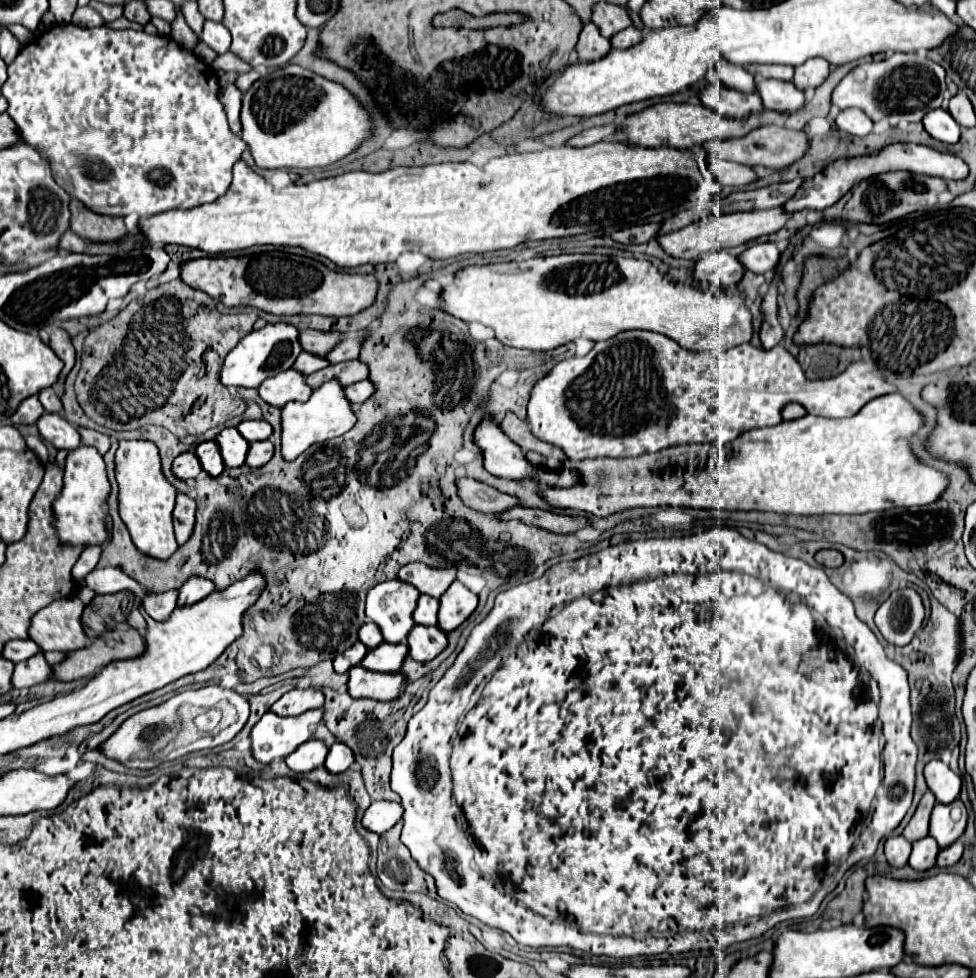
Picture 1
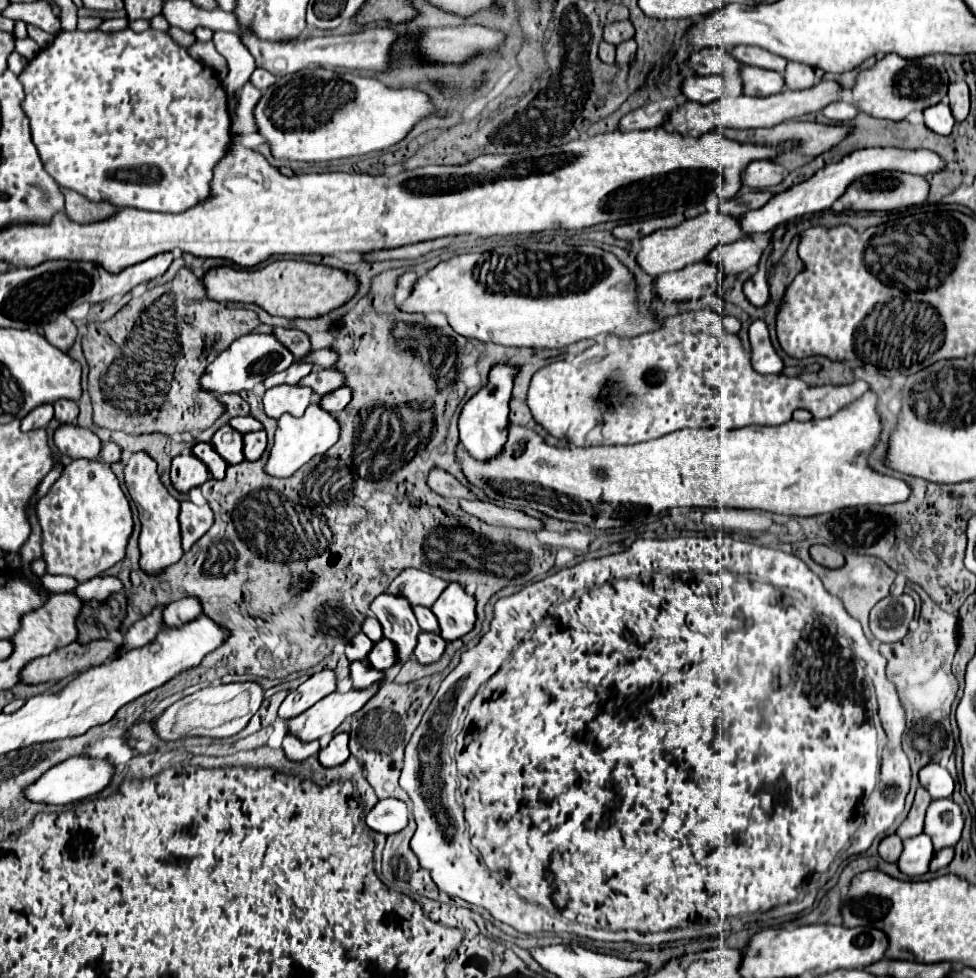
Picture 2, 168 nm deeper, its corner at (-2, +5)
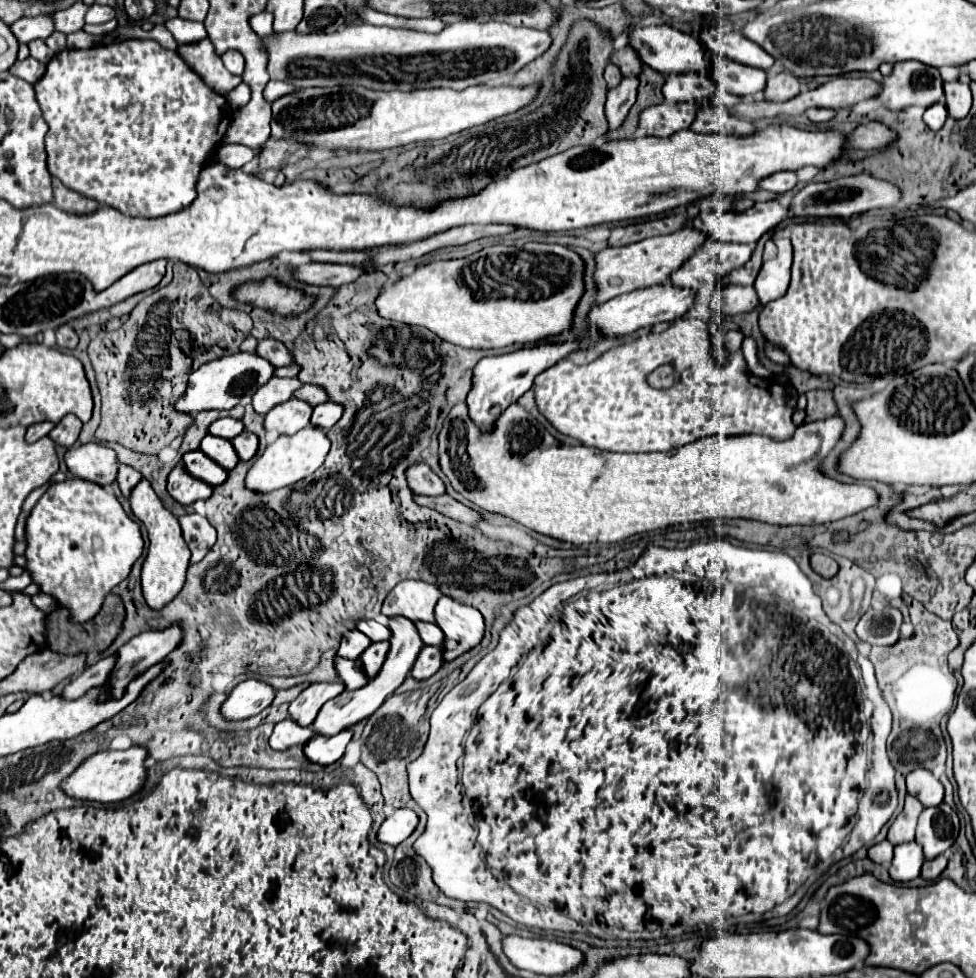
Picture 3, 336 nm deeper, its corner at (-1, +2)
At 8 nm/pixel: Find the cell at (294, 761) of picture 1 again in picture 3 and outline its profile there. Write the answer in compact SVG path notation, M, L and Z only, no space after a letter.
M283 719L275 725L273 735L271 735L271 747L277 751L285 751L287 747L293 745L301 745L307 743L307 739L311 739L315 733L309 727L301 727L297 721L293 719Z

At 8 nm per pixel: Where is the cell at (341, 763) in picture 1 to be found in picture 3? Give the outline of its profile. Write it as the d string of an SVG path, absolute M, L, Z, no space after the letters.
M345 729L343 733L337 733L337 735L331 735L331 737L315 735L315 739L309 739L303 745L303 753L313 763L331 765L331 763L335 763L335 761L339 761L343 757L345 747L351 741L351 737L353 737L351 729Z

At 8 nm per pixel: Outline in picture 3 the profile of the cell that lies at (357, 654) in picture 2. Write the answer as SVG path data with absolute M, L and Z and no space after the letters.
M353 629L353 631L347 631L341 639L341 645L337 649L337 655L339 657L345 657L345 659L359 659L359 655L371 645L371 639L367 639L367 635L363 635L361 631Z

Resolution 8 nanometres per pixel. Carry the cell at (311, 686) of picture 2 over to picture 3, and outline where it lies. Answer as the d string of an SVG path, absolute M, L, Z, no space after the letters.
M339 681L337 683L311 683L305 691L301 691L301 695L293 703L289 703L289 717L301 723L303 727L311 727L323 703L327 703L329 699L335 699L343 691L345 687Z

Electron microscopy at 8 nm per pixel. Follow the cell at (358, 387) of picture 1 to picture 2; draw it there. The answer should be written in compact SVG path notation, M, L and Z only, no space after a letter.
M344 386L344 388L338 388L336 392L330 392L328 396L322 396L320 406L328 408L328 412L336 414L342 408L346 408L350 404L350 400L352 400L352 390L348 386Z

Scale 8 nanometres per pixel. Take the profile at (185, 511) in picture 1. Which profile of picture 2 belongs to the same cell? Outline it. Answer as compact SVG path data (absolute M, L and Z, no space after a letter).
M190 500L180 502L180 530L182 530L182 548L188 550L198 538L202 538L212 526L212 510L196 506Z

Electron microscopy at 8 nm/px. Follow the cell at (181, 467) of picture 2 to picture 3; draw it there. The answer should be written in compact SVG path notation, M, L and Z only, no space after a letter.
M177 465L169 473L167 491L177 503L191 505L197 499L209 499L213 493L213 487L209 487L207 483L199 483L199 479L191 479L191 475L187 475L187 471L183 471L183 465Z

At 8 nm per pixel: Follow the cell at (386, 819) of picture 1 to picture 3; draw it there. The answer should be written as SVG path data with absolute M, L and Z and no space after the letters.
M395 809L381 825L379 833L377 833L377 839L381 843L387 843L387 845L393 845L397 847L401 841L405 841L417 827L419 823L419 817L415 811L411 809Z

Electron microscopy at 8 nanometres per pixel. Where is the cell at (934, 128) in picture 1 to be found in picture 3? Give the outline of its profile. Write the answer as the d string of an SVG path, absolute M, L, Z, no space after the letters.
M943 101L927 107L927 111L925 111L925 115L923 115L923 121L925 121L933 131L941 129L943 123L945 123L945 119L947 119L947 107L945 107Z

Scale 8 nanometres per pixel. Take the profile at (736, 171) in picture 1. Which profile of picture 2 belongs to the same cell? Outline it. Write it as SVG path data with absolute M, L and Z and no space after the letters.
M754 160L748 164L742 172L742 184L748 188L770 188L784 178L784 168L780 164L774 164L772 160Z

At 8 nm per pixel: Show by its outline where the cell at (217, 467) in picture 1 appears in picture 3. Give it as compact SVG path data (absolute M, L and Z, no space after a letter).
M189 451L183 455L183 467L187 469L189 475L193 475L195 479L209 483L211 487L217 487L219 483L223 483L227 479L227 471L223 467L219 467L215 461L207 459L201 451Z

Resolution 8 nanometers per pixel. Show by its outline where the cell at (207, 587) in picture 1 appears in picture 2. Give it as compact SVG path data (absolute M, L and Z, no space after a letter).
M186 596L186 598L176 600L164 608L164 622L166 622L166 626L178 628L180 624L194 620L200 614L202 614L200 600L196 596Z

